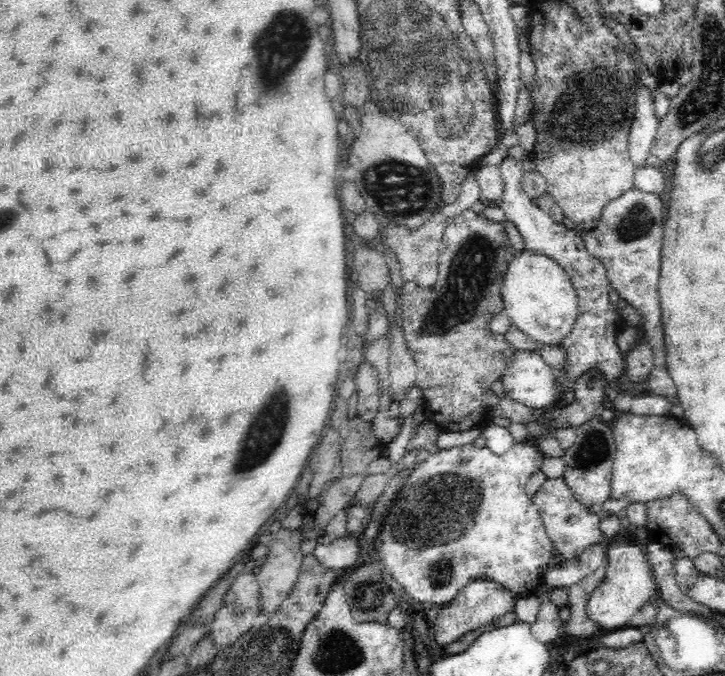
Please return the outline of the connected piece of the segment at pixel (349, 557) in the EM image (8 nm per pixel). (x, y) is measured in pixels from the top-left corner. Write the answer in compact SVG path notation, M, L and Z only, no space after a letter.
M338 538L330 544L320 544L314 548L314 558L322 562L322 566L340 570L340 568L356 568L356 558L360 556L360 546L356 538Z

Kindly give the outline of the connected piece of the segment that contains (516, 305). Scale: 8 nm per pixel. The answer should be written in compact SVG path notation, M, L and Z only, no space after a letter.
M522 250L508 264L502 286L504 312L512 320L512 326L538 340L540 346L558 346L574 328L580 314L578 294L566 274L566 270L546 254L534 254Z

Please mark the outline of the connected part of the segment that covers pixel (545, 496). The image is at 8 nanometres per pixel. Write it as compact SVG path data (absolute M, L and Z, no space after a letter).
M548 478L542 488L534 494L534 504L540 512L540 518L544 522L544 528L552 540L554 554L558 560L572 560L584 552L584 548L592 544L608 544L606 536L600 532L600 518L590 512L586 504L582 504L574 490L566 484L564 478Z

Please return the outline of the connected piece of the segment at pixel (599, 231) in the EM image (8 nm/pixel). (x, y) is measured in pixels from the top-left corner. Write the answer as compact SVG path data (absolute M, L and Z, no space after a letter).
M632 188L624 192L620 198L610 202L600 216L600 222L594 230L582 232L582 240L586 250L604 262L610 286L618 292L620 300L628 302L640 316L642 328L646 332L648 344L654 350L654 368L648 376L646 390L656 396L674 398L676 384L672 382L666 370L666 340L664 340L664 324L662 324L662 308L660 308L660 260L662 260L662 238L664 238L664 204L658 194L644 192Z

